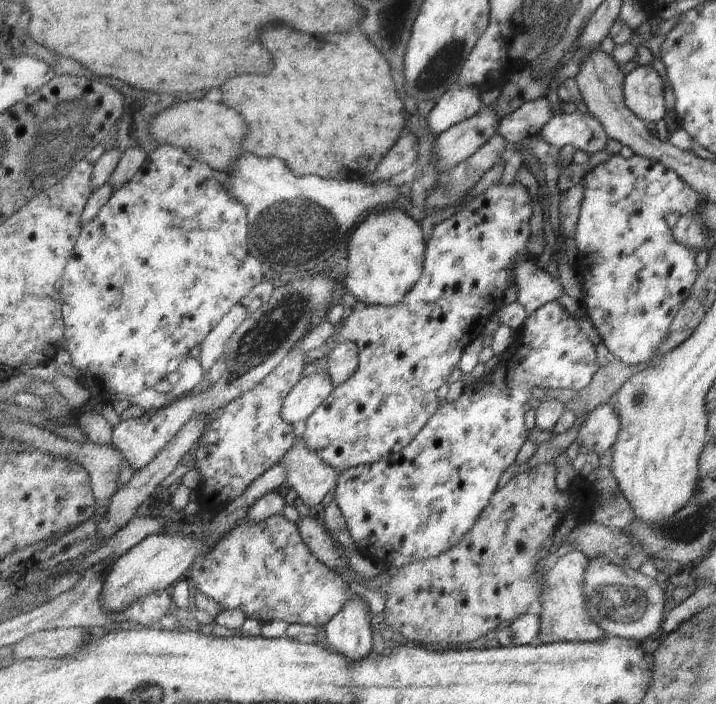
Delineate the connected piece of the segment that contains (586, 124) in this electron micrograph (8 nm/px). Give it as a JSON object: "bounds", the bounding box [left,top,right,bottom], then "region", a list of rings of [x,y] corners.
{"bounds":[538,110,608,156],"region":[[[578,110],[566,114],[559,112],[542,128],[538,138],[552,144],[557,149],[572,146],[589,156],[605,150],[608,136],[601,128],[601,123],[589,113],[582,114]]]}

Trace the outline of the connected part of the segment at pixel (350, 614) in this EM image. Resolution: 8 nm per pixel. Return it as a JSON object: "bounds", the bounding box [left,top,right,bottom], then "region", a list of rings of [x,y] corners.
{"bounds":[324,595,375,661],"region":[[[361,595],[351,597],[346,605],[324,626],[328,648],[345,655],[350,661],[362,661],[373,652],[373,630],[375,620],[369,611],[369,605]]]}

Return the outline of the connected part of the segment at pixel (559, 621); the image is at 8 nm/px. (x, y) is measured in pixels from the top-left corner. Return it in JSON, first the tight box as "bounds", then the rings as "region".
{"bounds":[539,551,607,643],"region":[[[571,551],[559,557],[554,565],[550,565],[544,572],[545,589],[542,590],[542,607],[539,613],[541,619],[540,640],[542,643],[556,642],[591,642],[606,637],[607,634],[597,626],[585,608],[585,594],[583,594],[583,580],[588,564],[586,555],[579,551]]]}

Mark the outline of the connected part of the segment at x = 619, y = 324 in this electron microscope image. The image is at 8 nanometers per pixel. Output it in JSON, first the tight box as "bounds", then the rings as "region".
{"bounds":[573,154,699,367],"region":[[[614,154],[587,171],[581,180],[582,201],[573,236],[579,256],[576,266],[581,279],[579,301],[585,306],[584,315],[591,320],[600,341],[614,358],[643,367],[658,353],[658,344],[699,271],[695,265],[697,251],[679,244],[663,218],[669,212],[693,214],[699,198],[672,170],[637,155],[624,159]]]}

